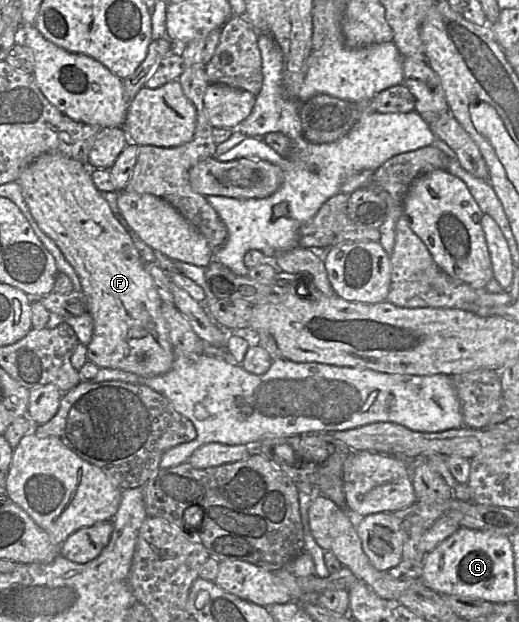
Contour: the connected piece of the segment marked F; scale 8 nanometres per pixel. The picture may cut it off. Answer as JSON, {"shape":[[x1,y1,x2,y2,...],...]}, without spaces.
{"shape":[[46,153,23,170,16,182,39,228,57,244,80,279,88,313,94,321,93,336,87,345,88,360,100,368,121,369,142,376,169,371,175,350,162,316,162,298,131,236,95,186,89,166,58,153]]}

